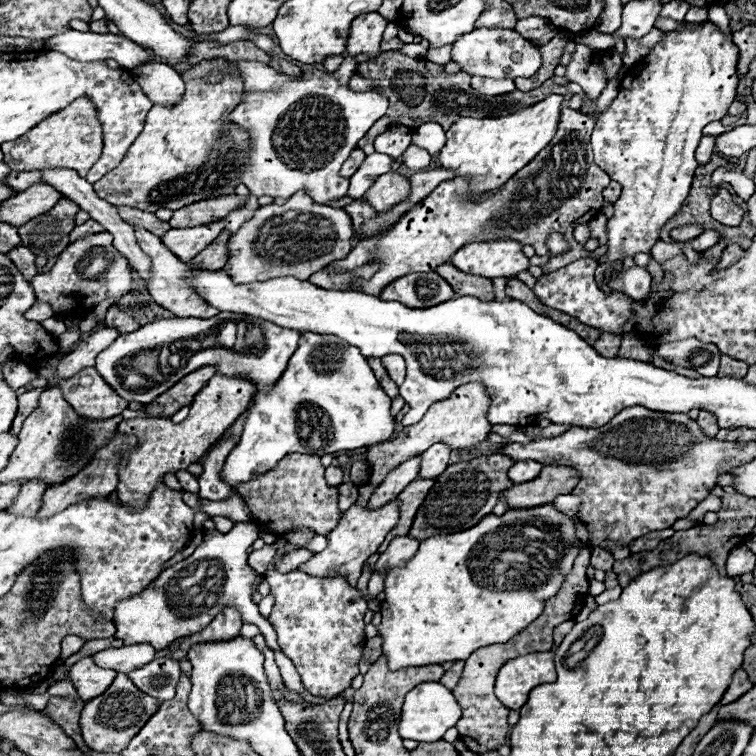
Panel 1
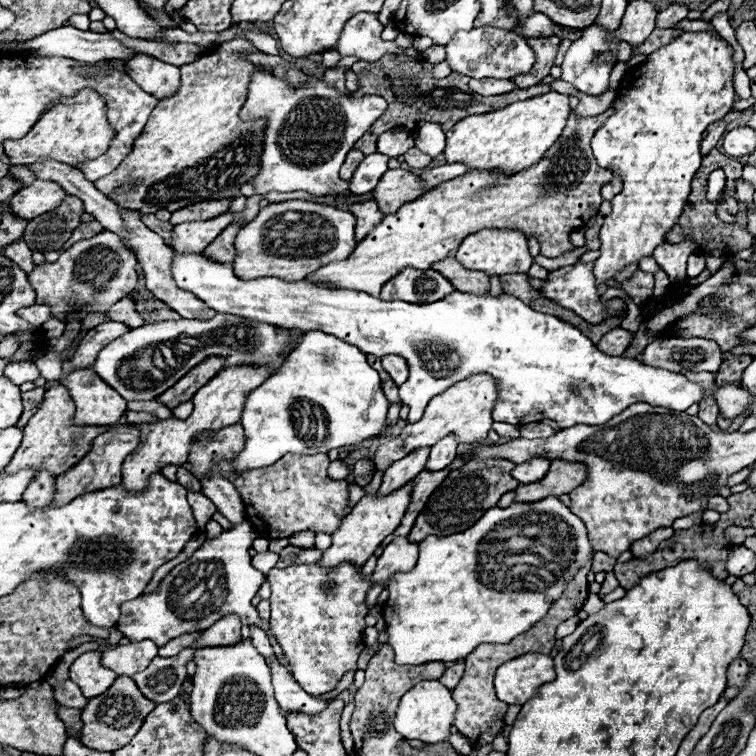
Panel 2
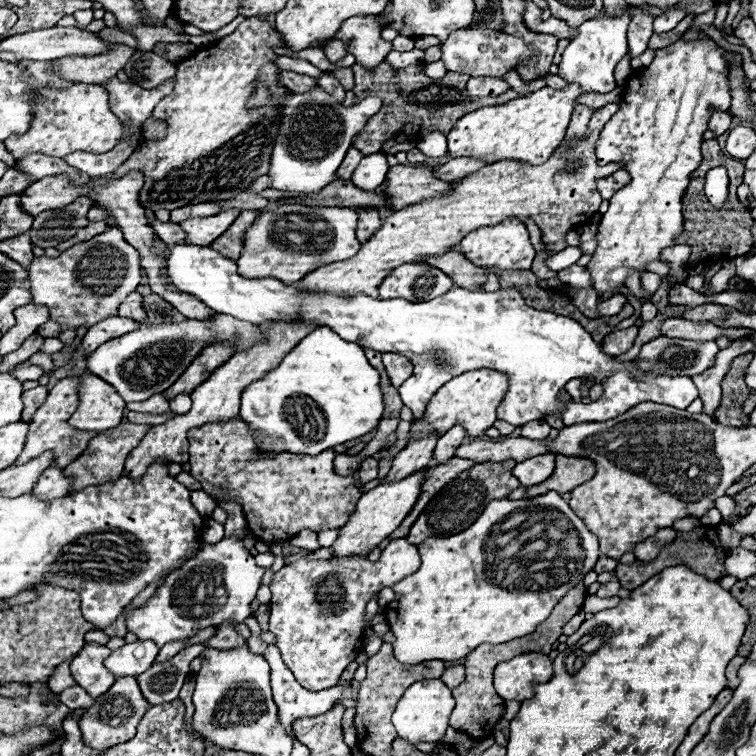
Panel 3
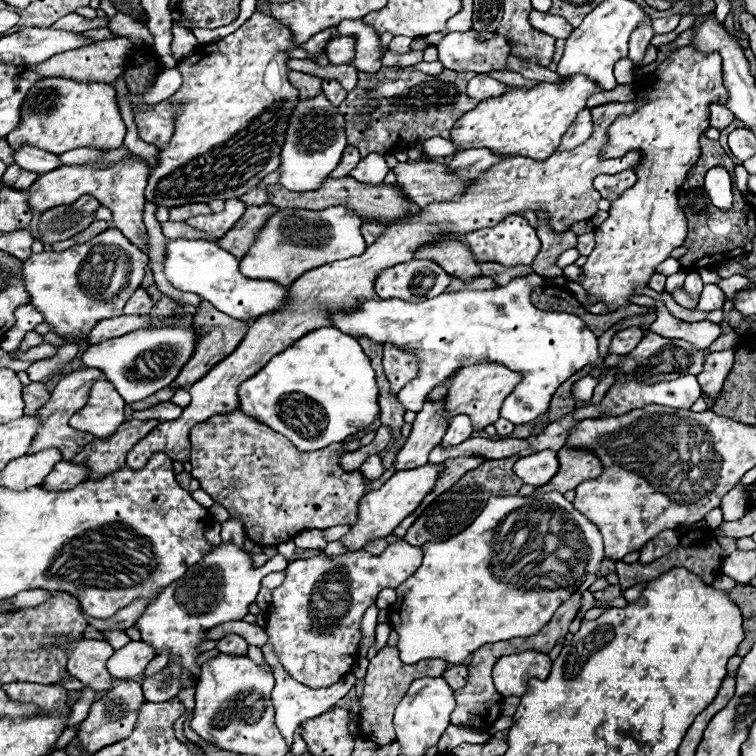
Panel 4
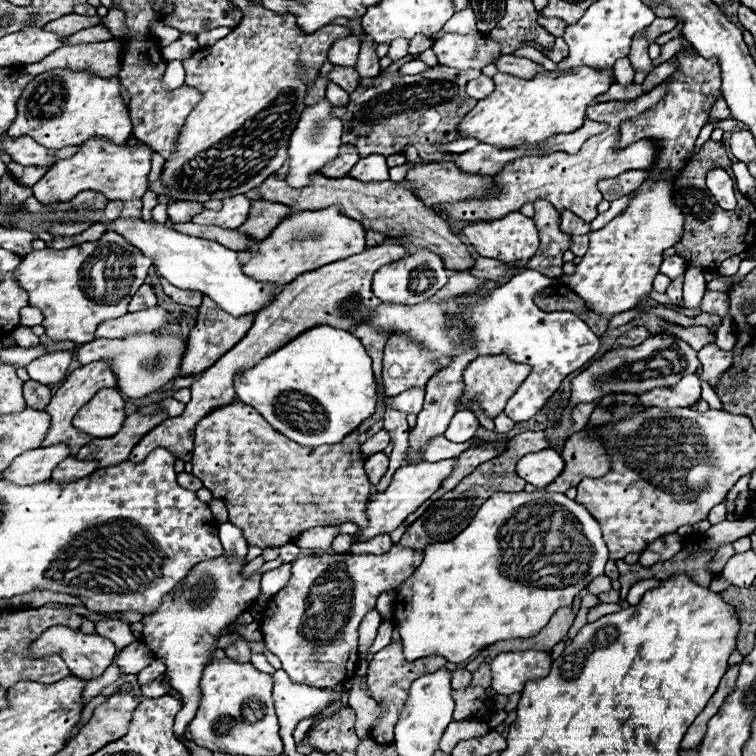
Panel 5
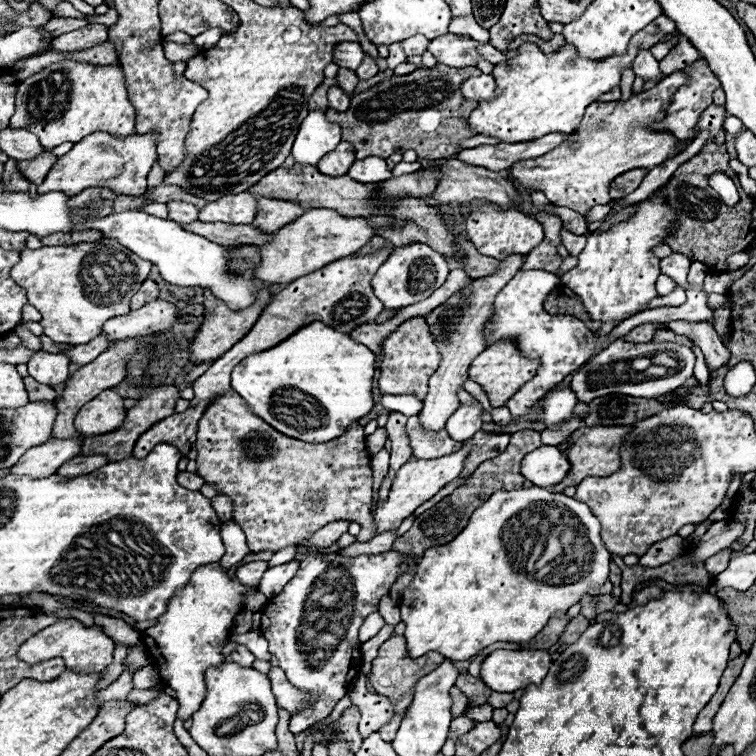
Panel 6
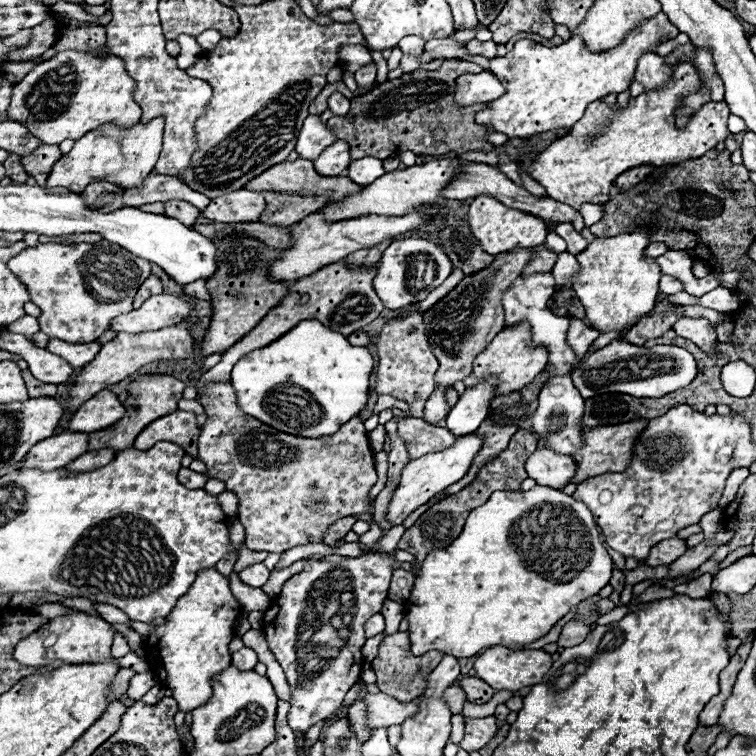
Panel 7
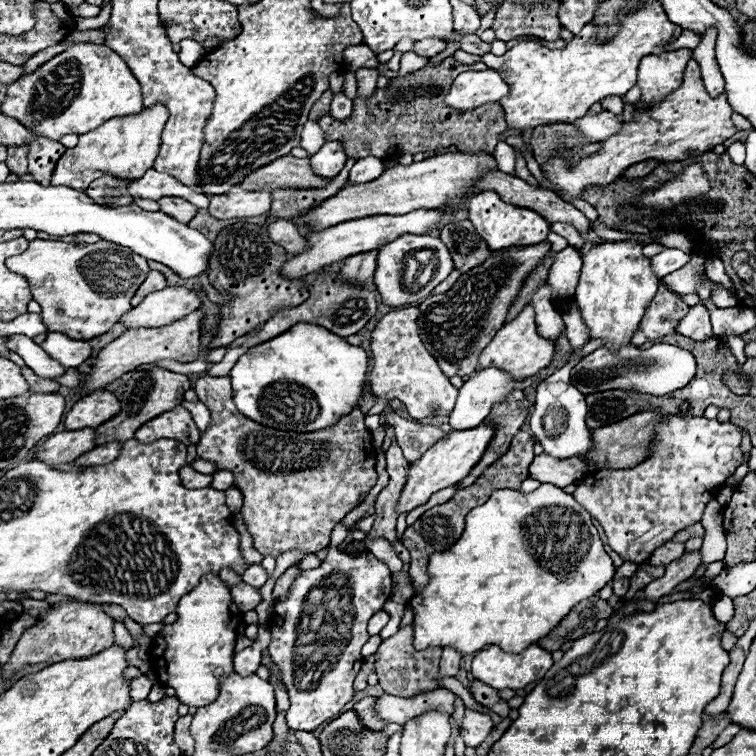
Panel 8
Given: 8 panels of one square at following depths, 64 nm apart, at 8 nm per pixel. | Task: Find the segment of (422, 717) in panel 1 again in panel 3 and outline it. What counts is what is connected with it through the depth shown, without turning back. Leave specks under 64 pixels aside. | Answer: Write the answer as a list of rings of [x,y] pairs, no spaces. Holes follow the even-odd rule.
[[[422,680],[412,684],[404,696],[400,698],[394,716],[392,716],[392,724],[398,730],[398,736],[408,740],[410,744],[416,742],[440,742],[446,734],[448,728],[448,718],[454,710],[454,698],[448,686],[444,686],[444,682],[440,680]]]

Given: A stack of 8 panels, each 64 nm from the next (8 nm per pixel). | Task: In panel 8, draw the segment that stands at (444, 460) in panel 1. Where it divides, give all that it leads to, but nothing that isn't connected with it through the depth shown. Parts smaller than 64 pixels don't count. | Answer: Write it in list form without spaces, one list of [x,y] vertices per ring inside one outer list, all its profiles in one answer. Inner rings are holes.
[[[486,368],[474,372],[474,376],[470,376],[470,380],[464,382],[464,386],[460,388],[458,402],[452,414],[448,416],[450,428],[472,430],[480,426],[496,402],[502,402],[504,396],[514,390],[528,388],[534,380],[536,376],[526,378],[524,382],[516,382],[498,368]]]

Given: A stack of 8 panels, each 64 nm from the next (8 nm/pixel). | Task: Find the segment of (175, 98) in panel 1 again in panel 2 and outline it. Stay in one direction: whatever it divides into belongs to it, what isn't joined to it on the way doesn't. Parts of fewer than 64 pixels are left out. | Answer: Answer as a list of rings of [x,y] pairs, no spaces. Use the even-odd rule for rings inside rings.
[[[136,54],[126,66],[126,74],[158,100],[170,98],[180,90],[180,68],[160,62],[146,54]]]

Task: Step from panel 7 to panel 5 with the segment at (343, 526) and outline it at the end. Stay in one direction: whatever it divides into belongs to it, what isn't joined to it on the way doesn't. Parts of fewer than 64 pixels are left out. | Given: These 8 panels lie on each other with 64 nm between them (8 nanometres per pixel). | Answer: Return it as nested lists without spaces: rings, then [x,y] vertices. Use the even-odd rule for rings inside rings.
[[[338,526],[312,528],[312,530],[306,530],[304,534],[300,534],[300,538],[296,538],[296,546],[312,548],[312,550],[330,550],[330,544],[336,538],[336,534],[338,534]]]

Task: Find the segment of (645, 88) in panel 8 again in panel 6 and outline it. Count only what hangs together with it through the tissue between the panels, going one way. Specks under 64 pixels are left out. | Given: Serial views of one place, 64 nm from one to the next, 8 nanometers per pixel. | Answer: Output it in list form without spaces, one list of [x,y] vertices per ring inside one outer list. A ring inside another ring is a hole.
[[[638,50],[634,62],[632,62],[632,70],[636,72],[636,76],[644,78],[644,80],[654,80],[660,78],[660,70],[658,70],[658,60],[654,60],[654,56],[650,54],[650,50]]]

